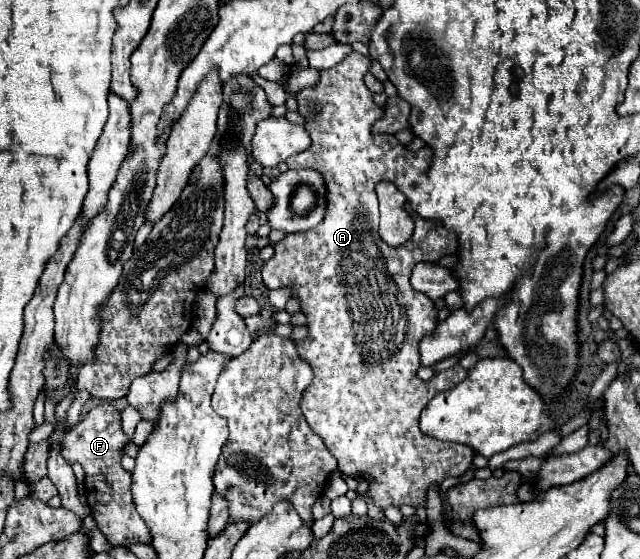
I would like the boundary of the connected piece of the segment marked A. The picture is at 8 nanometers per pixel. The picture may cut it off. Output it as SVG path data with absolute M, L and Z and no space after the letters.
M353 51L353 53L347 55L339 65L321 71L321 81L319 81L317 87L307 87L307 89L303 89L303 91L297 95L297 103L299 103L299 109L297 109L297 111L299 111L299 113L305 117L305 121L307 121L305 129L307 129L307 133L311 135L313 145L311 145L307 151L303 151L303 153L299 153L299 155L293 155L293 157L287 159L285 163L287 163L289 169L315 167L315 169L323 175L323 179L327 179L327 191L329 191L329 193L327 193L327 197L329 197L329 199L327 199L327 201L329 201L329 203L327 203L327 215L325 215L323 223L319 223L319 227L313 227L313 229L301 231L301 233L289 233L285 239L277 241L277 243L273 245L275 255L273 255L269 261L265 261L265 265L263 265L263 269L261 269L261 275L263 275L263 283L267 285L267 289L291 287L291 289L293 289L293 295L301 301L301 311L307 315L309 335L307 335L303 341L297 343L297 351L299 351L299 355L311 365L311 369L313 369L313 373L315 373L315 379L313 379L311 387L307 387L307 391L303 393L303 399L301 399L301 409L303 409L303 415L305 415L305 419L307 419L311 431L317 433L317 435L323 439L327 451L337 459L341 473L345 473L347 477L353 477L353 479L361 479L363 475L369 475L369 477L371 477L371 479L367 479L367 481L369 481L369 489L367 489L367 493L363 495L363 499L367 501L367 507L369 507L369 513L367 513L367 515L369 515L371 519L385 519L385 507L389 507L389 505L397 505L397 507L401 507L401 505L413 505L413 507L425 507L425 509L427 509L427 489L439 487L439 485L443 483L443 479L447 479L447 477L461 477L461 475L469 469L469 465L471 465L471 461L473 461L471 457L475 457L475 451L473 451L469 445L431 439L431 437L427 437L427 435L419 429L419 417L421 417L421 411L425 409L425 405L427 405L437 393L449 391L449 389L453 389L455 385L459 385L461 381L465 381L465 379L467 379L467 369L463 369L461 365L455 365L455 367L451 367L451 369L447 369L447 371L441 371L437 377L433 377L433 379L429 379L429 381L423 381L423 379L417 377L417 369L419 369L419 365L421 365L421 361L419 361L419 343L421 343L421 339L423 339L425 335L431 335L431 333L435 331L435 327L437 327L439 321L437 321L437 307L435 307L435 303L433 303L425 293L415 291L415 289L411 287L411 283L409 283L409 277L411 277L413 267L415 267L417 263L421 263L421 261L439 261L439 259L445 257L445 255L455 255L455 253L459 251L459 243L457 243L457 235L455 235L453 231L449 231L441 221L423 219L423 217L419 217L419 215L415 217L415 233L413 233L413 237L411 237L407 243L403 243L403 245L399 245L399 247L389 247L389 245L385 245L385 243L379 239L379 235L377 235L379 209L377 209L375 185L381 183L381 181L391 181L391 183L395 183L397 189L403 189L403 191L415 187L417 179L419 179L421 175L425 175L425 173L429 171L429 167L431 167L433 149L431 149L431 147L425 147L425 155L421 155L421 153L409 151L409 149L407 149L403 143L399 143L397 137L391 135L391 133L381 133L381 137L373 137L371 129L373 129L373 125L375 125L379 119L383 119L385 111L383 111L379 105L375 105L373 93L367 89L367 85L365 85L365 81L363 81L363 77L365 77L365 73L369 71L369 67L371 67L371 59L369 59L367 55L361 55L361 53Z

